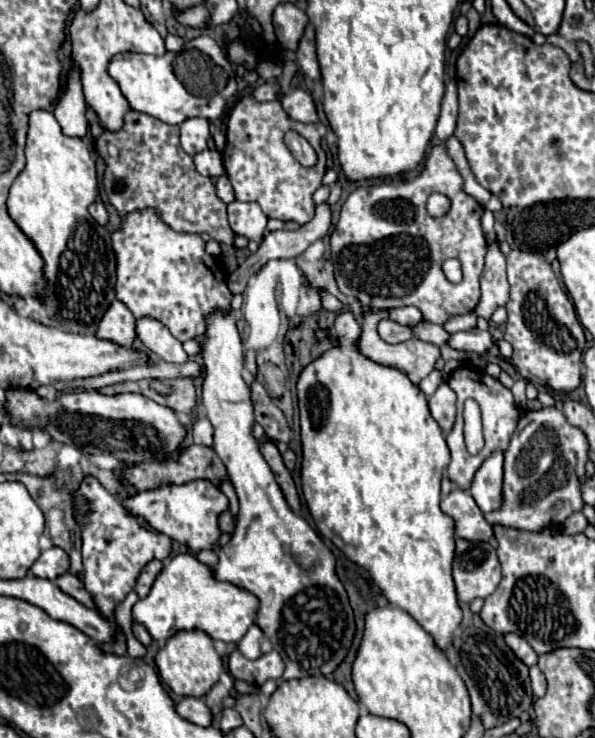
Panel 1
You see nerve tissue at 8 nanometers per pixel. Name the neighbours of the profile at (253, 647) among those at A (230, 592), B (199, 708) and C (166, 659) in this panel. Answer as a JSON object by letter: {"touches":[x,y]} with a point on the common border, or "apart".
{"A":{"touches":[244,634]},"B":"apart","C":"apart"}

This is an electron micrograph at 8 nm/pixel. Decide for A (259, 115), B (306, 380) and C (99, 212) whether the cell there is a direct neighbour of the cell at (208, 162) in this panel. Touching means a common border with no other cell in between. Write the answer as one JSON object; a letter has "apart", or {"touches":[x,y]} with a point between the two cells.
{"A":{"touches":[222,163]},"B":"apart","C":"apart"}

